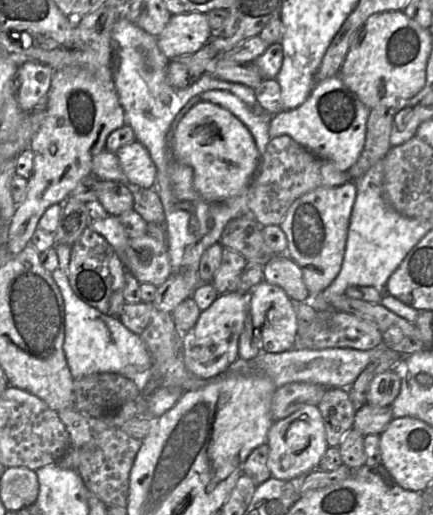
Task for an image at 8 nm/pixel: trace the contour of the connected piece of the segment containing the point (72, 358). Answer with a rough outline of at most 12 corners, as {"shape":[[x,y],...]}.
{"shape":[[62,270],[72,377],[117,373],[142,395],[151,355],[119,318],[78,298]]}

